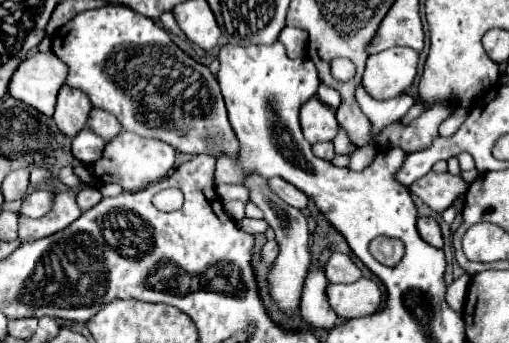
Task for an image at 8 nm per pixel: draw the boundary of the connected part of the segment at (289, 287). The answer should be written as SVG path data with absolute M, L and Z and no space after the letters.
M250 173L244 177L242 185L250 191L250 203L258 205L264 211L264 219L268 221L268 225L274 229L276 233L276 241L280 245L280 255L274 263L274 269L268 275L270 281L270 295L274 297L274 301L280 305L280 309L290 315L298 309L300 305L300 295L302 295L302 285L306 279L306 273L310 269L310 253L308 253L308 225L306 225L306 217L302 215L302 211L298 211L296 207L290 207L288 203L284 203L276 193L270 191L268 187L268 179Z

